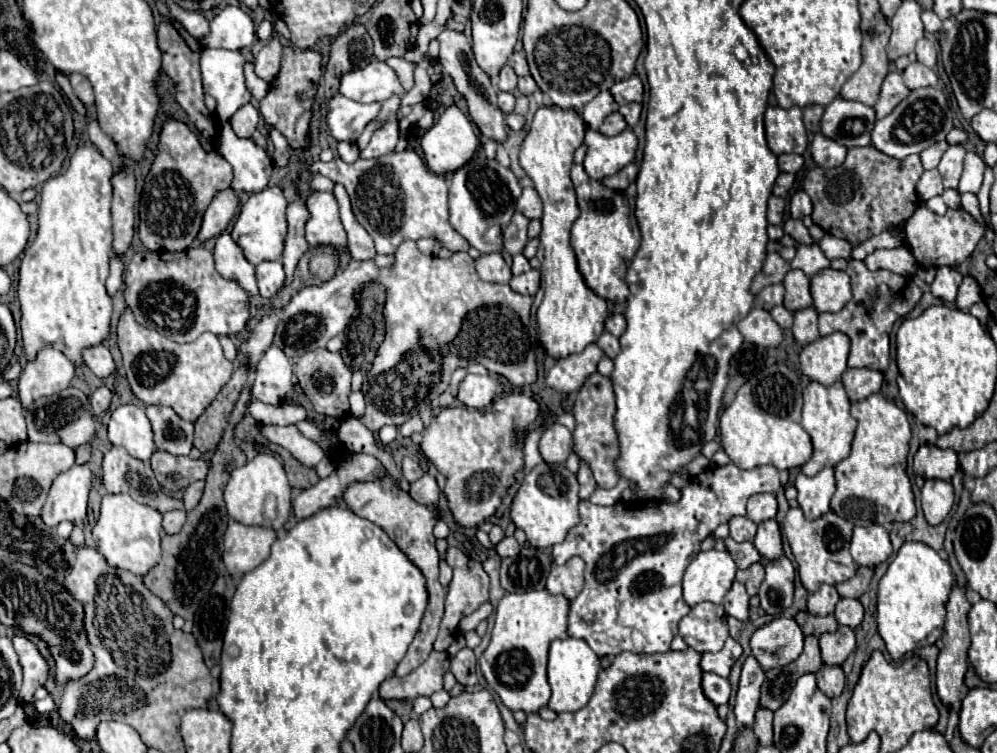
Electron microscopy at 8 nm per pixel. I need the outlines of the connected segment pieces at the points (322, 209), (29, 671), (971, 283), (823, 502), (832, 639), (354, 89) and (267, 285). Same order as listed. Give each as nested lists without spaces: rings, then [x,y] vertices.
[[[315,192],[305,198],[311,218],[307,222],[307,242],[313,246],[335,246],[347,250],[347,236],[339,220],[339,204],[329,192]]]
[[[15,636],[13,638],[15,652],[19,654],[19,664],[23,668],[23,686],[21,686],[21,700],[23,702],[33,702],[33,694],[37,688],[41,688],[47,680],[49,674],[49,664],[45,658],[39,654],[39,650],[29,642],[27,636]]]
[[[965,276],[963,284],[959,286],[959,294],[957,294],[957,308],[959,310],[969,310],[975,302],[981,300],[981,288],[977,284],[977,280],[973,276]]]
[[[823,468],[815,476],[797,476],[797,502],[807,520],[817,520],[829,512],[829,500],[835,492],[833,468]]]
[[[839,626],[833,634],[819,636],[819,648],[823,664],[829,666],[841,666],[847,656],[856,649],[856,637],[851,628]]]
[[[371,62],[359,72],[349,72],[343,76],[339,92],[357,102],[385,102],[391,96],[405,96],[403,84],[399,82],[393,68],[385,62]]]
[[[261,262],[257,268],[257,282],[259,282],[259,294],[263,298],[271,298],[279,292],[279,288],[285,284],[285,272],[281,262]]]

